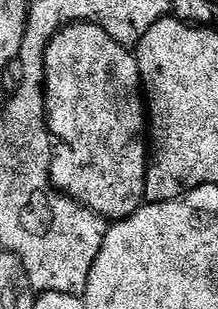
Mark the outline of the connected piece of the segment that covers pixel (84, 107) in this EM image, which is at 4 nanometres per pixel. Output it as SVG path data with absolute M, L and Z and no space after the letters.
M74 21L68 25L62 27L51 39L51 43L47 47L45 52L45 118L49 120L49 132L54 140L54 142L59 143L56 146L53 162L49 168L49 175L51 178L51 184L54 189L61 190L62 193L65 193L68 197L74 197L75 200L81 205L86 205L87 208L95 211L100 215L100 217L108 219L110 222L121 221L124 217L130 217L130 215L135 212L135 210L141 208L142 205L146 204L145 199L145 188L147 187L147 171L149 170L149 143L147 140L147 102L145 99L144 92L141 88L141 76L139 75L139 63L135 56L134 50L128 45L120 45L120 43L113 37L112 33L108 33L103 27L98 25L92 25L89 21Z

